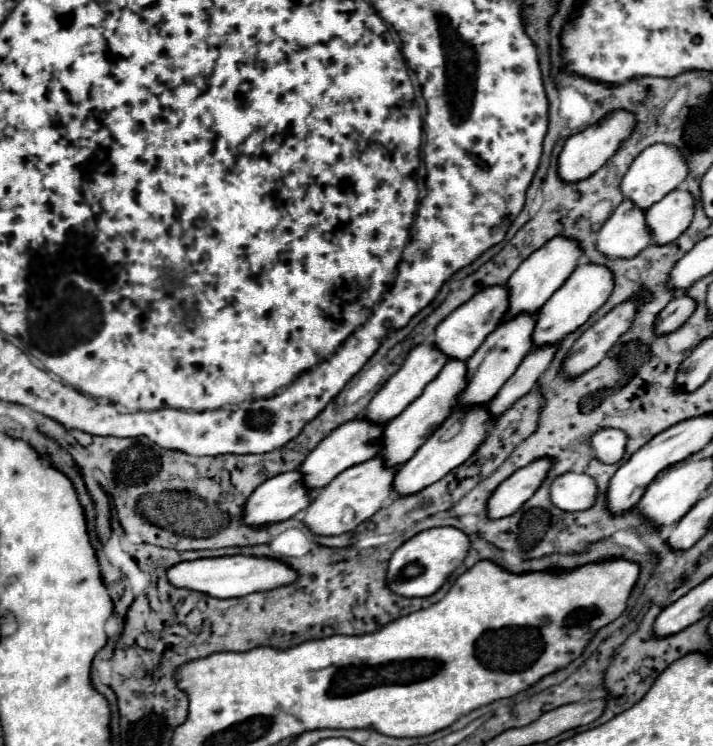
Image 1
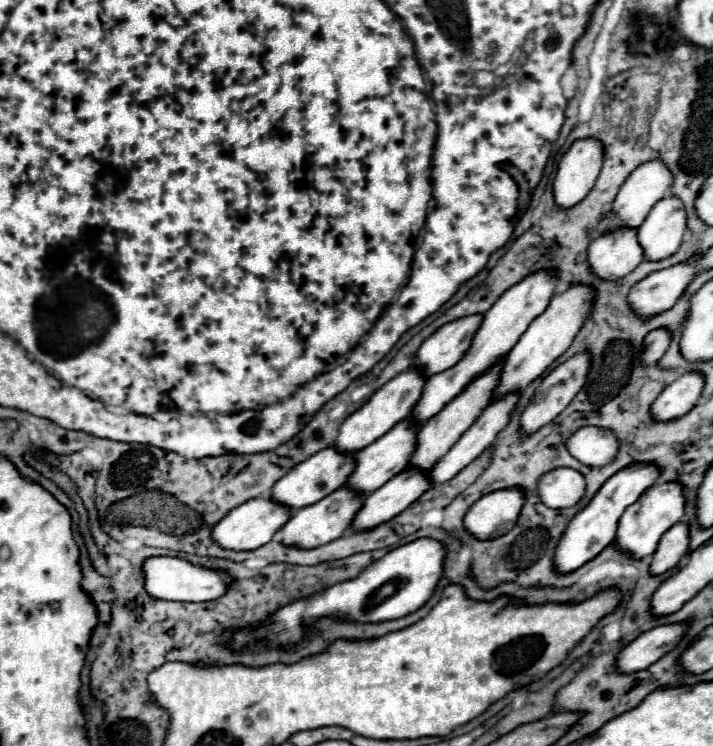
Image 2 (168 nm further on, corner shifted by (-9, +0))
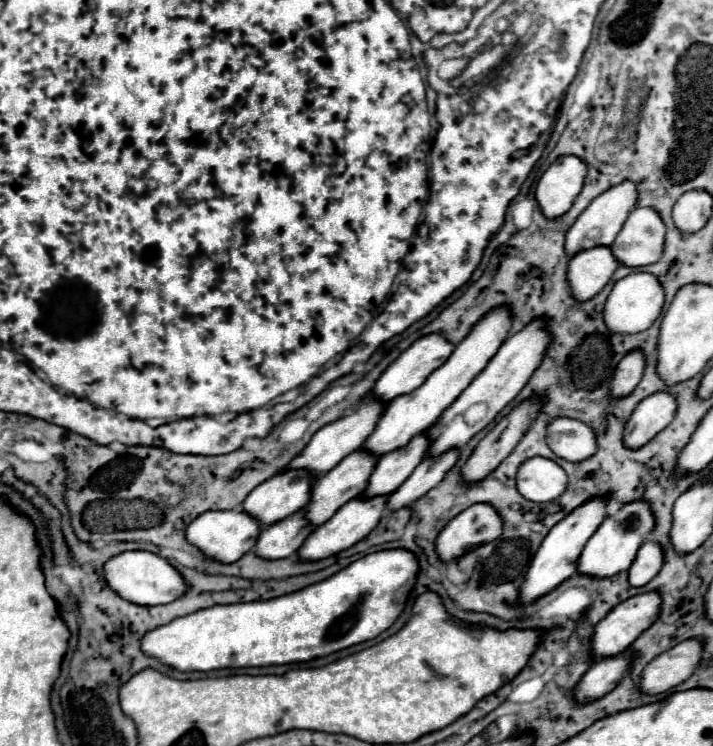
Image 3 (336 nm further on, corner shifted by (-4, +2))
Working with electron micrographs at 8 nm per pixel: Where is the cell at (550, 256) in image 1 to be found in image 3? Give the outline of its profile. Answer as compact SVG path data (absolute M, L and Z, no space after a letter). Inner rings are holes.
M493 309L489 317L483 317L473 327L473 333L469 333L469 337L465 337L465 341L455 347L451 357L439 369L435 369L421 387L417 387L413 393L397 397L397 401L391 401L387 405L387 411L383 411L375 425L375 431L365 439L361 449L375 457L383 457L395 449L405 447L413 437L425 433L425 429L429 429L429 425L433 425L433 421L441 417L441 409L445 409L445 405L449 405L449 401L453 401L453 397L457 397L457 393L461 393L461 389L465 389L465 385L469 385L469 381L473 381L473 377L477 377L477 373L485 369L493 353L497 353L497 349L501 347L509 329L509 313L505 313L505 309Z

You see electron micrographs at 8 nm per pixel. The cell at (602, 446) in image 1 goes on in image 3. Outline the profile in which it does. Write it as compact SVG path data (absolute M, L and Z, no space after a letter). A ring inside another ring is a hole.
M569 417L551 419L551 423L547 425L545 441L557 457L575 463L591 457L597 451L597 441L593 441L593 429Z

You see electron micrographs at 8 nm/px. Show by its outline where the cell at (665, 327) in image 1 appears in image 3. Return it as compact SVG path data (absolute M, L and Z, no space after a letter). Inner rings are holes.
M641 353L625 355L619 361L615 375L611 379L611 387L609 387L611 399L627 397L639 385L641 377L643 377L643 367L645 367L645 357L641 357Z

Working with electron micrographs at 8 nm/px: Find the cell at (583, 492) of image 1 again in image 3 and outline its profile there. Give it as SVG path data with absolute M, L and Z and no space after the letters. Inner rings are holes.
M531 457L523 461L515 475L517 491L533 501L533 503L545 503L555 501L567 485L565 471L551 459L545 457Z

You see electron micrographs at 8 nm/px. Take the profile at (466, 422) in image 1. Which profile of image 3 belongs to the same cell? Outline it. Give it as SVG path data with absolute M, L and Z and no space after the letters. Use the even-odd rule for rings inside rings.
M377 497L377 501L351 499L329 521L325 521L323 525L315 527L309 533L309 537L303 541L303 545L297 551L297 561L301 561L301 563L305 563L305 561L321 561L321 559L327 559L331 555L337 555L337 553L349 549L351 545L355 545L357 541L365 539L371 533L371 529L379 523L383 513L385 513L385 497Z

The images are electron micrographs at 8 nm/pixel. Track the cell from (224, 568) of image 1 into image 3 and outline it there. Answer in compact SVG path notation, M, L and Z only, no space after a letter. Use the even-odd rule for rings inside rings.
M123 551L119 555L113 555L103 565L103 571L109 589L113 589L121 599L135 605L165 605L179 599L187 591L187 585L177 569L171 567L163 557L147 551Z

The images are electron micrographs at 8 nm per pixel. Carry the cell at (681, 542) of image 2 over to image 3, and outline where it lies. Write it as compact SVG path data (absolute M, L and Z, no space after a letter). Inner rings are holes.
M653 543L641 545L641 549L637 551L637 555L627 571L629 585L631 587L647 585L657 575L657 569L661 569L661 549L657 549L657 545L653 545Z

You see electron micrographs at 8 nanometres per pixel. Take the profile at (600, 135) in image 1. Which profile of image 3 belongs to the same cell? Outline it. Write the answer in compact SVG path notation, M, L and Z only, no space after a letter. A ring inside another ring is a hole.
M559 157L539 179L535 199L547 219L557 219L567 213L581 193L585 181L585 163L579 157Z

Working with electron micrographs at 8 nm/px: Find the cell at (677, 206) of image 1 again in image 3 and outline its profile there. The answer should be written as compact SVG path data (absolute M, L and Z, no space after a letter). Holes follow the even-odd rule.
M637 207L629 213L623 229L615 237L613 257L625 267L643 267L657 263L663 255L665 225L653 209Z

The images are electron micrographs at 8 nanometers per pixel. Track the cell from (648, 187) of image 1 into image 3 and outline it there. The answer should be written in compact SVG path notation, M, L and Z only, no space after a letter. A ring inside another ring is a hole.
M625 181L625 183L605 191L597 199L593 199L591 205L577 217L577 221L567 231L567 235L565 235L565 255L573 257L575 253L585 251L585 249L609 247L613 243L613 239L617 237L617 233L621 231L621 225L625 223L625 217L635 209L635 201L637 201L637 189L633 189L631 181Z

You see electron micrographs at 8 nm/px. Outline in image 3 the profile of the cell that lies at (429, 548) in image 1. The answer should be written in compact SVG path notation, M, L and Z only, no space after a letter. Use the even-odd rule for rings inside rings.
M405 549L369 553L333 577L301 591L253 603L213 605L141 637L141 651L177 671L213 671L239 667L269 667L311 661L389 629L405 607L417 579L417 557Z

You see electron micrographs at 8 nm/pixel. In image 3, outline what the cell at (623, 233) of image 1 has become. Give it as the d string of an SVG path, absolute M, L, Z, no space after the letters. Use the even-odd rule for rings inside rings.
M601 247L601 249L587 249L585 253L577 253L577 257L573 257L567 265L567 283L571 289L571 295L575 301L589 301L593 299L611 279L611 275L615 273L615 269L619 267L619 261L613 257L609 247Z

